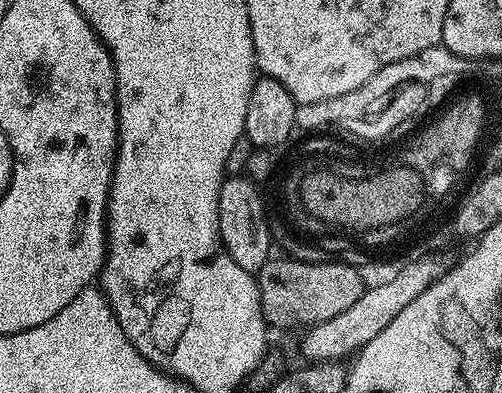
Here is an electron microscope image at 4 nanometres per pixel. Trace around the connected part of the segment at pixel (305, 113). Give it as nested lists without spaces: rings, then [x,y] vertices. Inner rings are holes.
[[[441,45],[429,47],[400,61],[392,61],[392,65],[384,65],[384,69],[376,69],[368,81],[359,88],[348,93],[340,93],[338,97],[328,97],[322,101],[300,103],[294,109],[294,122],[301,130],[317,132],[319,129],[330,129],[330,119],[361,119],[362,115],[374,115],[374,111],[382,111],[386,107],[386,99],[390,99],[390,91],[402,83],[402,79],[434,79],[434,75],[446,75],[446,71],[468,71],[467,60],[461,55],[452,53]]]

